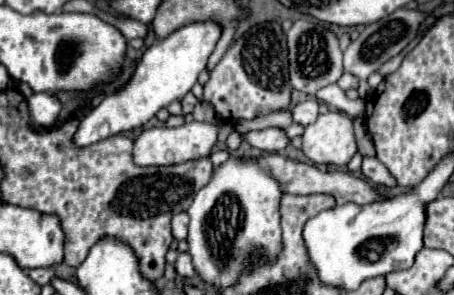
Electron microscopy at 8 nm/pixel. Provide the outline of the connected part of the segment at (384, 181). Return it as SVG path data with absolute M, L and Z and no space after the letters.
M366 156L364 162L362 162L362 174L366 176L366 180L370 180L378 186L386 186L386 188L396 186L396 180L392 178L392 174L386 170L386 166L378 158Z

